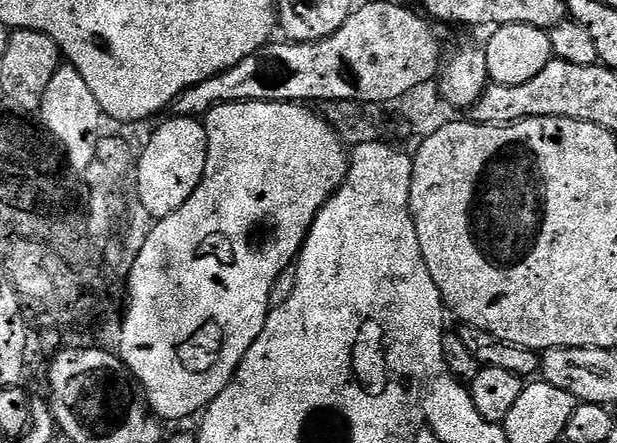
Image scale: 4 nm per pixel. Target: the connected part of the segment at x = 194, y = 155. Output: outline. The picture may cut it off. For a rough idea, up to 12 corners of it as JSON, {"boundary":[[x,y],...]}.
{"boundary":[[171,116],[137,156],[139,204],[152,221],[203,181],[207,129]]}

